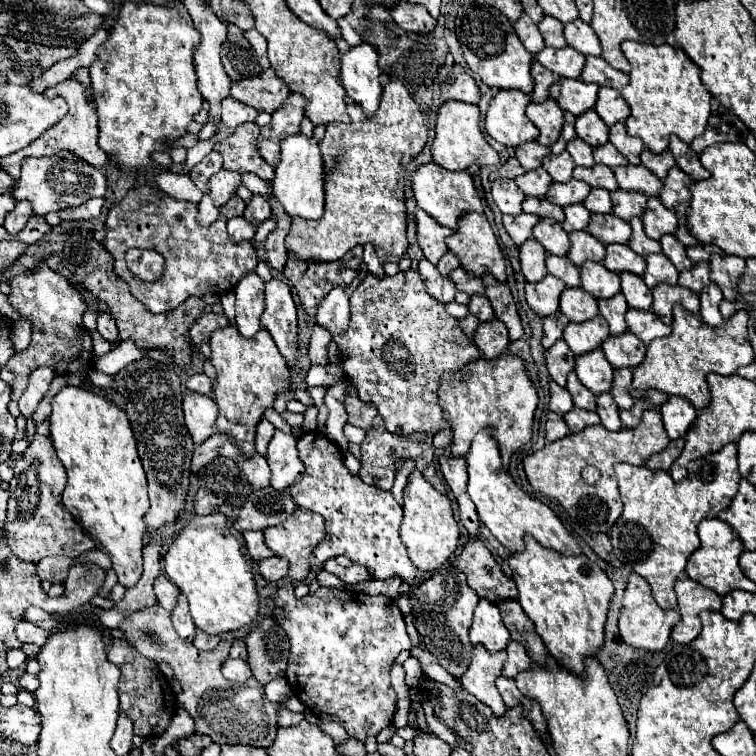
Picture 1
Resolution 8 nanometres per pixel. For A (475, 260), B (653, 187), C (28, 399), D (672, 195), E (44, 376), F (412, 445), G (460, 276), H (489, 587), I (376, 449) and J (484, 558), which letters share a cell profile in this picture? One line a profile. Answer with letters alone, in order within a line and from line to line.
A
B
C E
D
F I
G
H J

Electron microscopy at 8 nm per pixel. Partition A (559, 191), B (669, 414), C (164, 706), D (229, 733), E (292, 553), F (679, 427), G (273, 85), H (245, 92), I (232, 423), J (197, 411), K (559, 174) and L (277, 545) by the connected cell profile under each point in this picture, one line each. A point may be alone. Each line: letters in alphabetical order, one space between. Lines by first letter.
A
B F
C
D
E L
G H
I
J
K

